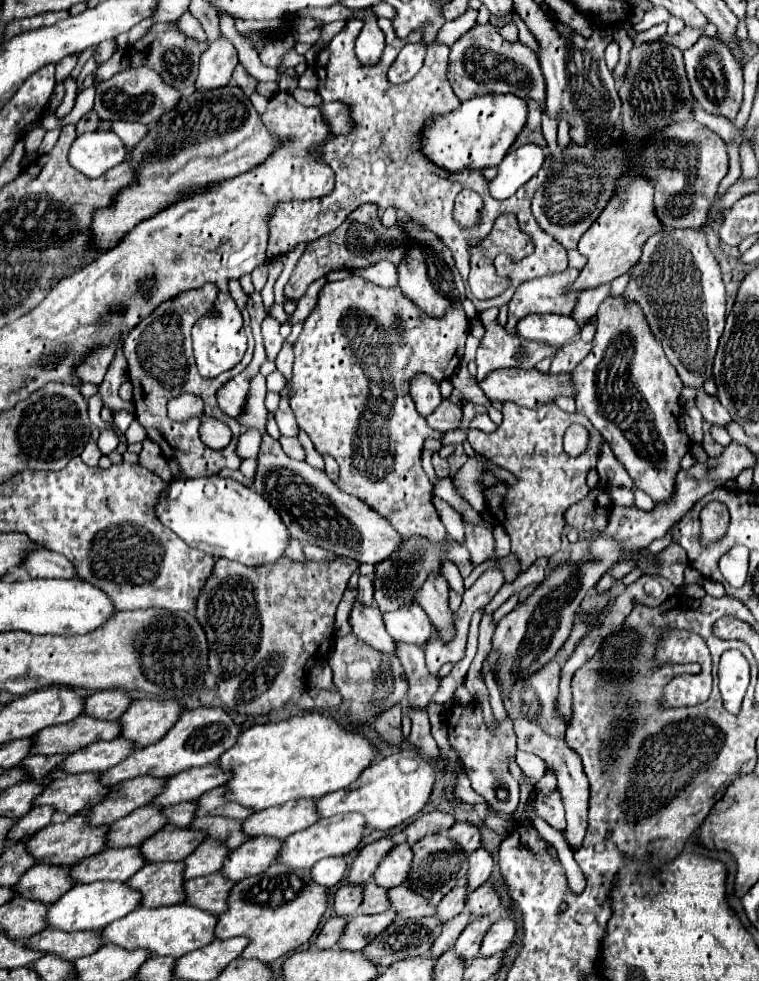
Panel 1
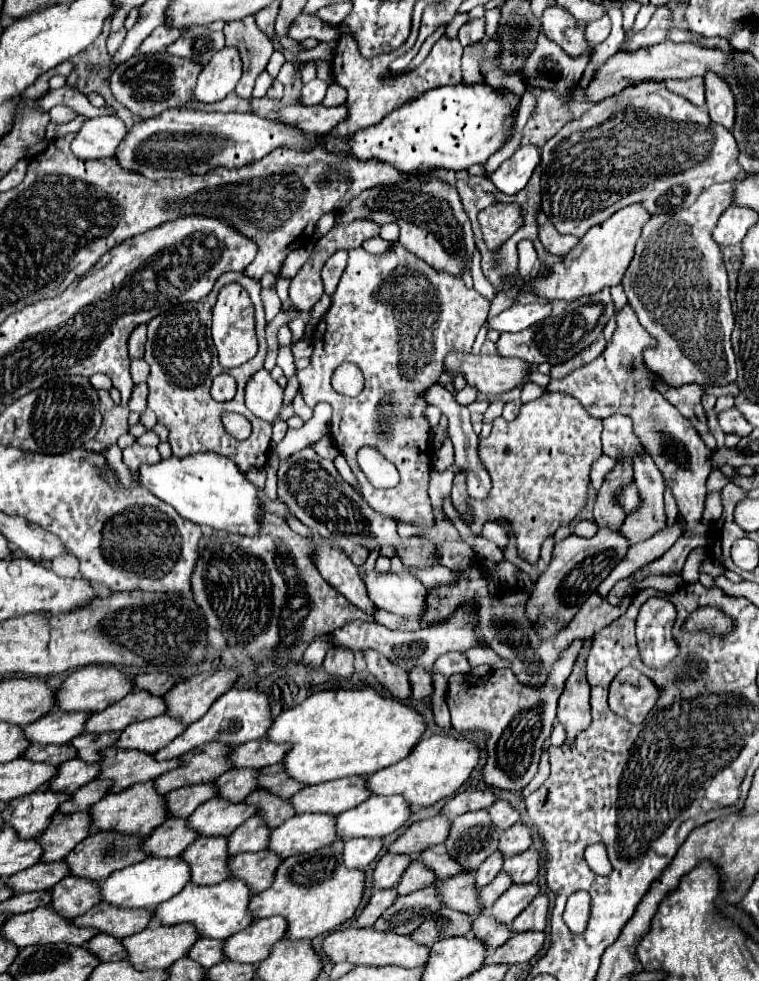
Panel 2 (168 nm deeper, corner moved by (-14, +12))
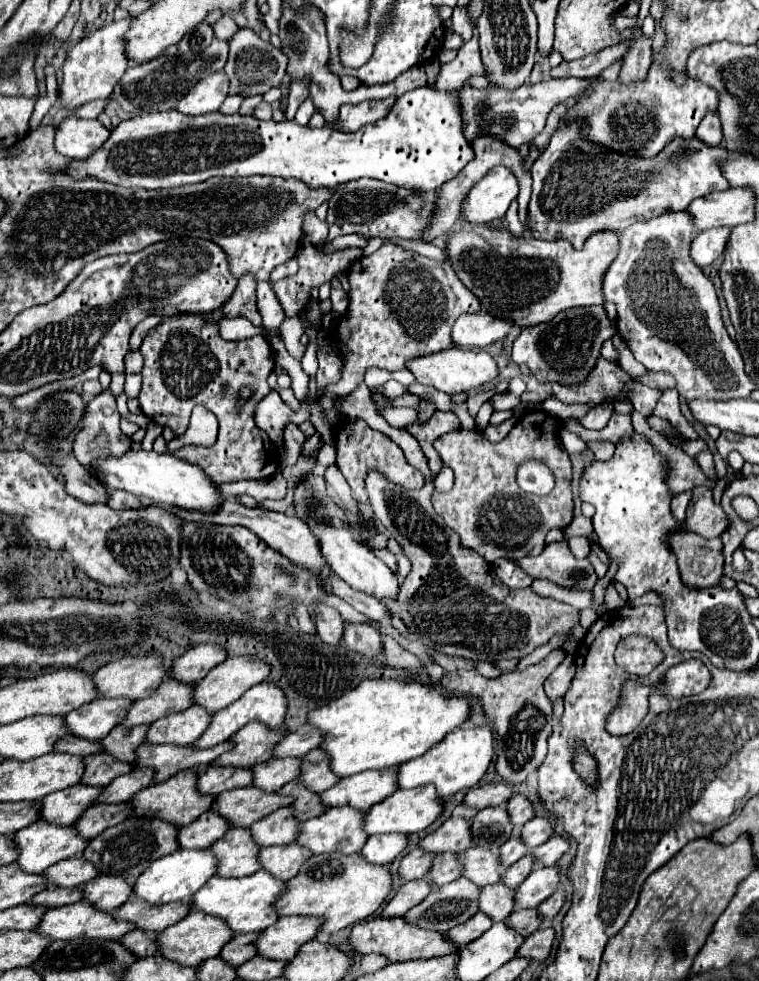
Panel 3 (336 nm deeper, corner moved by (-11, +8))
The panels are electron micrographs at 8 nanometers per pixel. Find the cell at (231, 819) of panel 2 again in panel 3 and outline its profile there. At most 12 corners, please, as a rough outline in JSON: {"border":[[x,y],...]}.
{"border":[[241,787],[217,795],[211,811],[231,827],[255,821],[291,799]]}

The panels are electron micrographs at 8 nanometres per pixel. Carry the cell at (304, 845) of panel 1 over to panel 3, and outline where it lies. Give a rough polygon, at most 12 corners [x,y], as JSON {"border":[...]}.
{"border":[[433,787],[395,791],[365,813],[363,831],[417,833],[443,809]]}

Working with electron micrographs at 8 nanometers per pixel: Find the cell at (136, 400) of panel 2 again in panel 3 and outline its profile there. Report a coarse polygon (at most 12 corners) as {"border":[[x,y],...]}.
{"border":[[127,375],[125,395],[135,399],[141,391],[141,375]]}

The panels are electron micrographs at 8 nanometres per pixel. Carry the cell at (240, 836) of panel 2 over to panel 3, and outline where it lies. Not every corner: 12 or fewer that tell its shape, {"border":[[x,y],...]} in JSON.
{"border":[[291,807],[273,811],[251,825],[257,847],[289,845],[299,823]]}

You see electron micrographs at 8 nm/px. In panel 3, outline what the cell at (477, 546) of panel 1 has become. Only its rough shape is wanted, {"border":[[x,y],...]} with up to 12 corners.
{"border":[[395,379],[387,381],[383,391],[387,397],[407,395],[407,389]]}

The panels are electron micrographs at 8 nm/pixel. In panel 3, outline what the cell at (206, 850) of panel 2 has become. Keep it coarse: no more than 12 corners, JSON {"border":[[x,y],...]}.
{"border":[[231,827],[209,847],[217,877],[261,869],[249,829]]}

